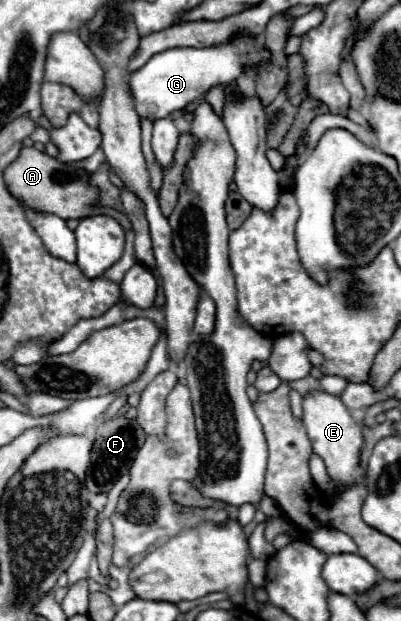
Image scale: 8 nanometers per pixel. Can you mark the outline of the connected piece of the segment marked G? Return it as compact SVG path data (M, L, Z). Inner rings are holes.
M239 36L239 40L231 40L231 44L215 48L177 48L155 54L127 80L135 112L139 114L139 120L149 118L155 122L175 110L183 110L189 102L209 92L211 86L235 82L241 76L243 66L255 68L255 64L259 64L259 56L263 56L263 44L253 36Z

